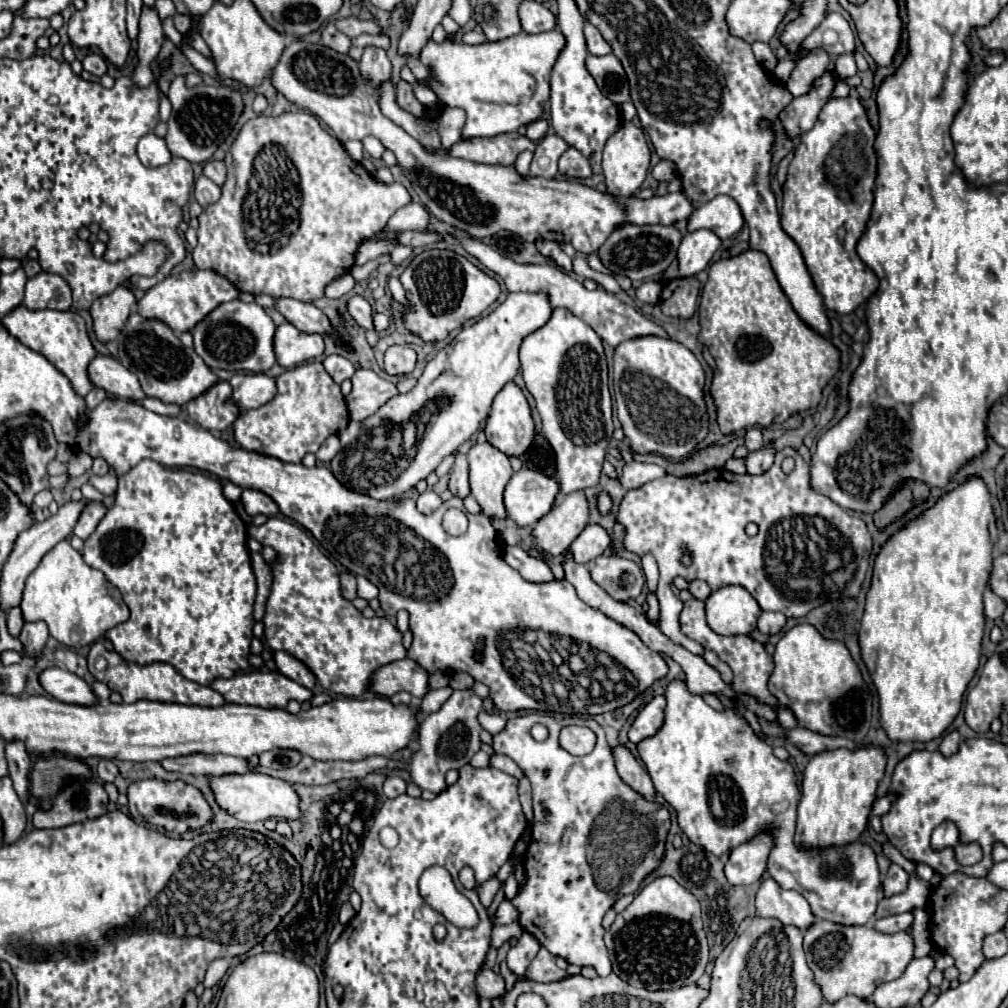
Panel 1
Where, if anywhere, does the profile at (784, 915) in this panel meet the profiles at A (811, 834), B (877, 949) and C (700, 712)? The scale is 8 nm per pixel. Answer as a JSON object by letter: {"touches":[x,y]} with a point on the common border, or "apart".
{"A":"apart","B":{"touches":[809,925]},"C":{"touches":[795,890]}}

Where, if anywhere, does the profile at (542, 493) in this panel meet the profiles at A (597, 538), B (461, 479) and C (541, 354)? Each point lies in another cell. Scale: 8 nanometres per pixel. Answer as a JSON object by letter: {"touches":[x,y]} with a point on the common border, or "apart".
{"A":"apart","B":"apart","C":{"touches":[558,488]}}

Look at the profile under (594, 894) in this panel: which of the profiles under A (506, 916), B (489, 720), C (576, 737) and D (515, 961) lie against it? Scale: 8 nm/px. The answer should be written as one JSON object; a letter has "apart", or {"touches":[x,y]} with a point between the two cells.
{"A":{"touches":[515,908]},"B":{"touches":[503,729]},"C":{"touches":[578,725]},"D":{"touches":[534,937]}}

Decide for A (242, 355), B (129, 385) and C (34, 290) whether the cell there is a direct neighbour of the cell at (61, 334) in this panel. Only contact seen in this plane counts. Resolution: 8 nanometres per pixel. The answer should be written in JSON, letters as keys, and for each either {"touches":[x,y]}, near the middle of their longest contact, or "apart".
{"A":"apart","B":{"touches":[88,372]},"C":{"touches":[45,308]}}

